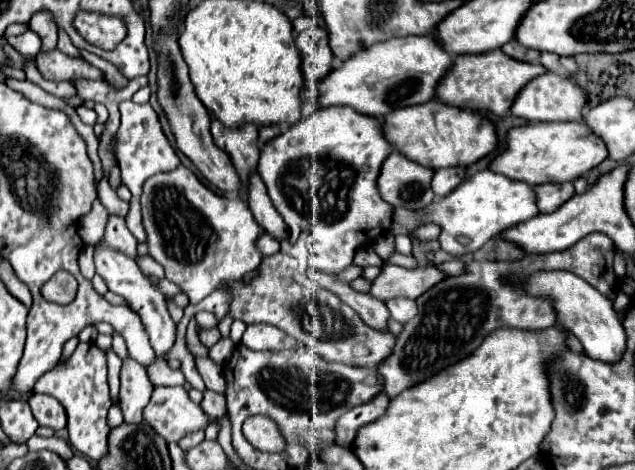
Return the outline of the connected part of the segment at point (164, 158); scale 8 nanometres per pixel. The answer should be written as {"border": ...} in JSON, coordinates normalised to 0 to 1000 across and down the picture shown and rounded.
{"border":[[[208,213],[194,215],[187,221],[187,236],[192,245],[192,262],[186,272],[183,330],[186,330],[186,347],[189,347],[189,364],[192,364],[192,385],[208,406],[205,453],[198,462],[198,479],[217,513],[227,513],[227,487],[220,483],[220,440],[217,440],[214,419],[220,419],[220,402],[233,377],[239,377],[243,368],[252,368],[252,364],[277,360],[277,351],[283,351],[283,338],[274,321],[274,313],[268,313],[261,287],[255,283],[249,243],[236,219],[222,223]]]}

